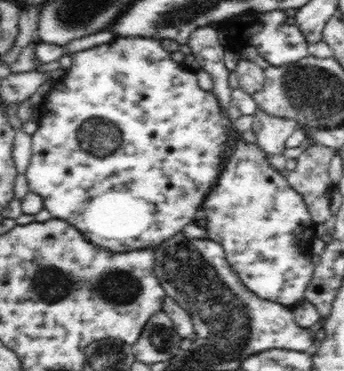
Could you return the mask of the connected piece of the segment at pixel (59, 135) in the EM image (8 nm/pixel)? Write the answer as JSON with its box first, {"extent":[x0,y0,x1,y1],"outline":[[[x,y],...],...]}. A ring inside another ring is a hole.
{"extent":[26,38,234,252],"outline":[[[116,38],[114,42],[84,49],[72,54],[72,63],[65,77],[55,82],[48,90],[44,102],[37,107],[40,120],[37,130],[32,135],[32,156],[26,170],[29,190],[42,197],[43,205],[52,218],[65,220],[77,228],[92,244],[102,246],[112,252],[130,252],[144,246],[158,246],[170,236],[180,233],[190,222],[195,222],[194,214],[203,206],[205,199],[216,184],[219,174],[226,163],[226,144],[232,134],[234,120],[220,109],[220,103],[212,91],[204,91],[199,87],[197,74],[192,68],[172,59],[160,40],[148,38]]]}

